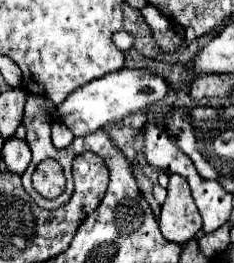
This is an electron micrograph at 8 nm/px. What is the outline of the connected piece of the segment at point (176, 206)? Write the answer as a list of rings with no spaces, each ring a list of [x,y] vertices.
[[[173,174],[169,178],[169,188],[167,188],[167,200],[163,202],[161,208],[161,234],[169,242],[179,242],[185,244],[199,232],[203,226],[201,214],[193,202],[189,184],[183,176]]]

